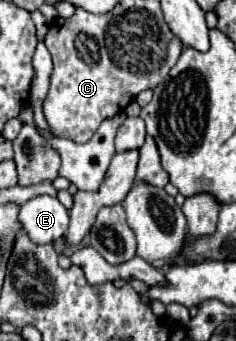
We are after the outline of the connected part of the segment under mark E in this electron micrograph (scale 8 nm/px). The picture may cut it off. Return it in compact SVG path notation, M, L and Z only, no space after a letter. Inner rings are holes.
M35 197L21 205L19 221L31 241L43 245L61 239L69 227L69 211L55 197Z

